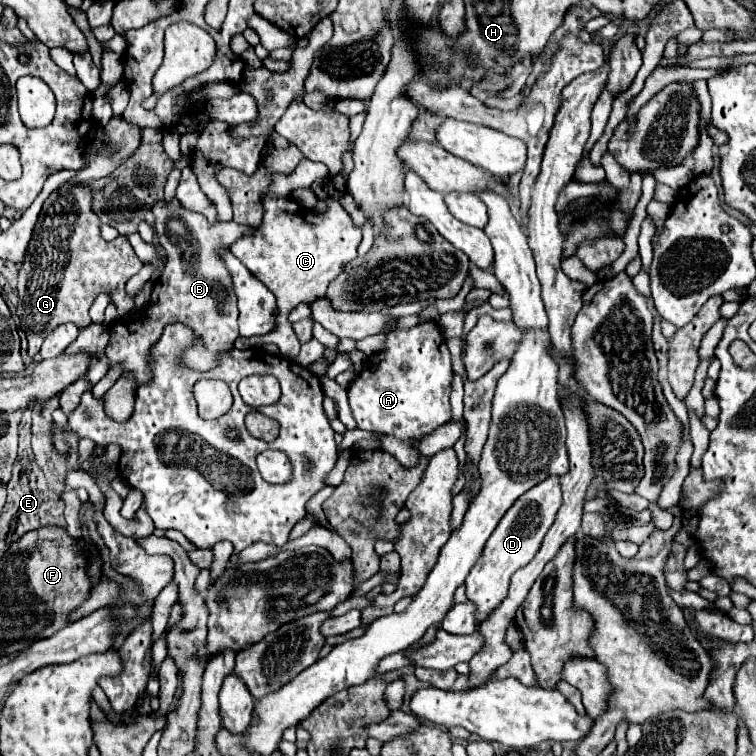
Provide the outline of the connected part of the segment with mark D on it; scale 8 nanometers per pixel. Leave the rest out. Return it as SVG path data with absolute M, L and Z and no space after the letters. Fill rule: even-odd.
M549 476L547 480L543 480L541 484L531 488L527 494L523 494L501 518L501 522L493 530L489 542L485 544L481 558L475 562L469 576L465 578L465 594L467 594L467 600L475 604L477 624L481 624L483 618L493 614L493 610L497 610L497 606L505 600L511 576L521 566L531 562L531 558L535 558L537 546L541 546L541 538L545 538L559 508L561 508L559 478Z

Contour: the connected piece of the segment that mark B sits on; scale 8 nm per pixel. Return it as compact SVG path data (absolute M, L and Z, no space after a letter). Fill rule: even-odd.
M163 200L157 202L153 214L157 216L155 226L161 246L167 252L167 266L161 274L161 284L157 284L155 290L157 300L145 310L133 312L129 320L127 316L119 318L109 328L109 344L105 348L109 368L121 364L123 374L133 374L135 388L141 386L141 382L149 382L149 350L153 342L161 338L161 330L167 324L181 322L201 338L201 346L185 350L185 366L193 370L213 370L217 366L217 354L229 354L233 350L233 342L239 338L237 296L233 294L233 280L229 278L229 272L225 272L225 264L217 250L221 250L221 246L229 248L237 238L253 232L253 228L233 220L211 224L205 216L185 210L177 200L171 204L165 204Z

